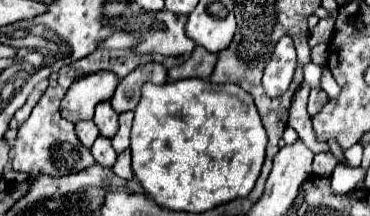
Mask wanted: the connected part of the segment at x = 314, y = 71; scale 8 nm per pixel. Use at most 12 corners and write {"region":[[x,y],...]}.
{"region":[[321,65],[303,67],[305,81],[317,89],[321,81]]}

